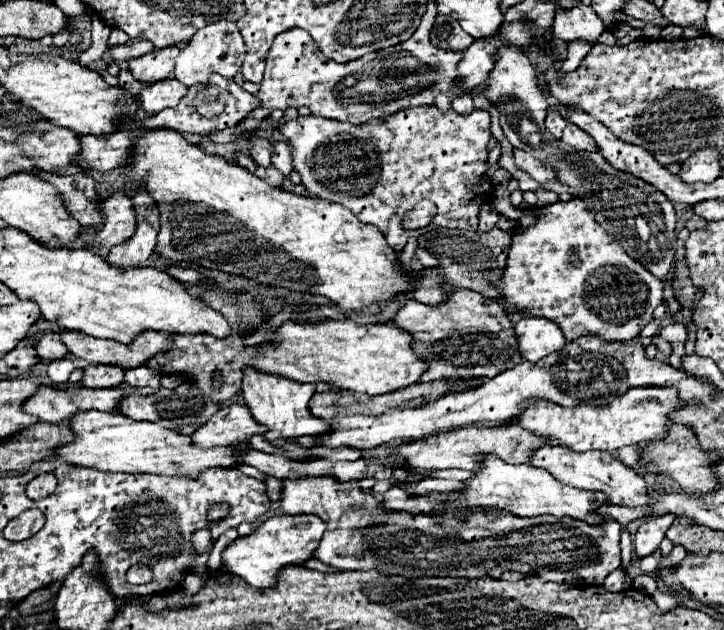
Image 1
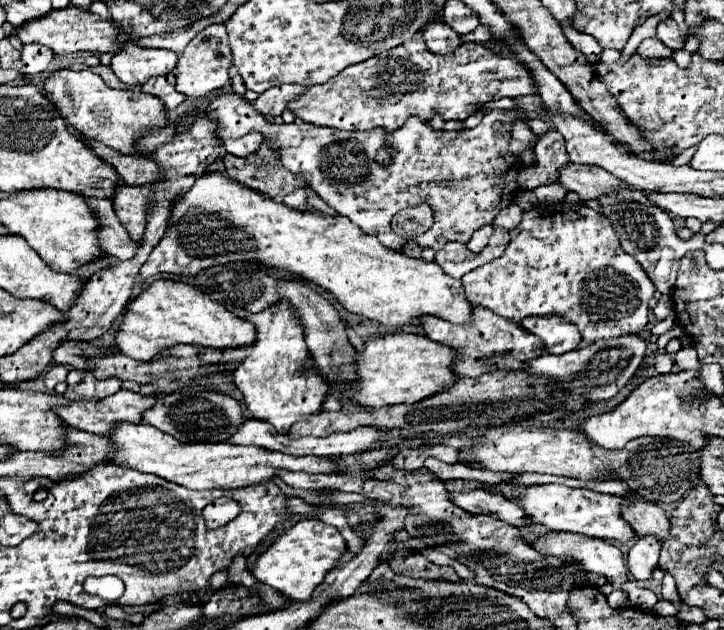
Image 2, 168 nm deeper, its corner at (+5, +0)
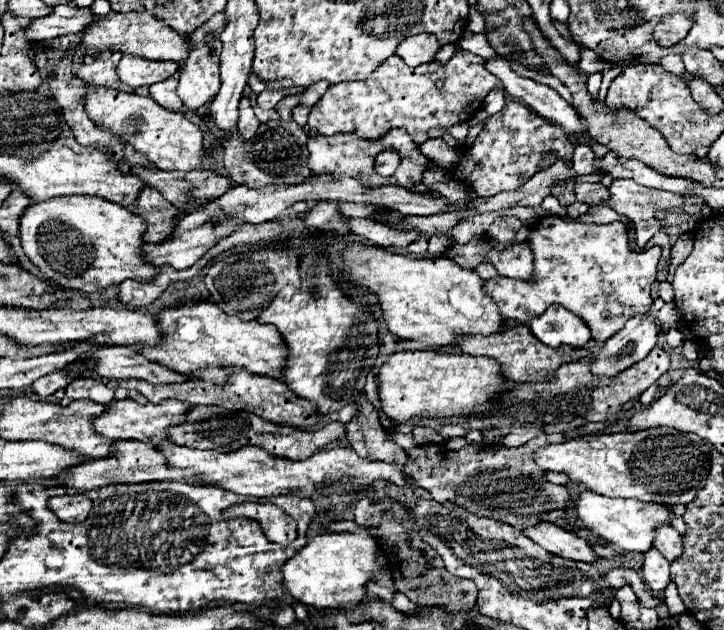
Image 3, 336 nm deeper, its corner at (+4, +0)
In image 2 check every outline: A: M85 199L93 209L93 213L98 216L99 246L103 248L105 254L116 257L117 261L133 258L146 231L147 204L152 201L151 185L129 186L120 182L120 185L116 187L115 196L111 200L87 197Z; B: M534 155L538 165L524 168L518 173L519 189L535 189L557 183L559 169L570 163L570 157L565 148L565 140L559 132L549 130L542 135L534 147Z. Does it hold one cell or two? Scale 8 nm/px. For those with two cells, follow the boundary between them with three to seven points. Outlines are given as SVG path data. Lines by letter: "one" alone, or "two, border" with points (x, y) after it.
A: two, border (111, 200), (119, 223), (127, 231), (127, 234), (138, 243)
B: one

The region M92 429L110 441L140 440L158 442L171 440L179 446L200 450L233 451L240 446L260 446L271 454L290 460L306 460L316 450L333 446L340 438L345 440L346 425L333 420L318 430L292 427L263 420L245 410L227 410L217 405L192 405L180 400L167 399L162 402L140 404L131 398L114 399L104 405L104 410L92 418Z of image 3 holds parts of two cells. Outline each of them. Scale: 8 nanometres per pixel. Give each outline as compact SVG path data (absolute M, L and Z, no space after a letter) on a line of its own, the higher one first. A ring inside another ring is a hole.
M131 398L114 399L111 403L104 405L104 410L98 416L92 418L92 429L95 433L103 435L110 441L115 440L140 440L142 442L158 442L167 437L168 426L184 422L188 407L192 404L180 400L167 399L162 402L140 404Z
M192 405L188 407L184 422L168 426L168 440L200 450L233 451L240 446L260 446L271 454L281 455L290 460L306 460L316 450L324 446L333 446L340 438L345 440L346 425L333 420L318 430L292 427L292 425L276 424L263 420L260 416L245 410L227 410L217 405Z

